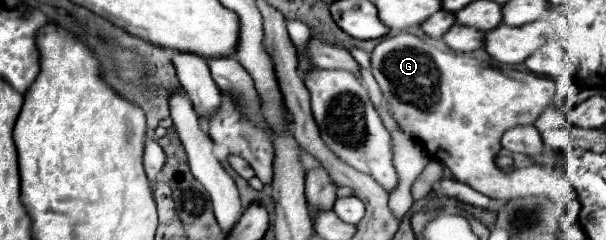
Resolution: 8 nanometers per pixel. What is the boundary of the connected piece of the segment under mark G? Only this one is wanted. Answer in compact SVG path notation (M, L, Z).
M408 32L386 36L380 40L372 56L372 74L380 84L382 94L390 100L396 122L412 138L422 140L424 148L430 154L436 154L432 158L448 166L458 182L472 186L488 198L506 202L528 196L544 196L550 202L564 202L566 206L576 202L574 188L570 188L570 182L562 170L534 168L534 172L502 172L494 164L494 158L502 148L500 138L506 132L506 128L512 128L514 124L534 124L540 112L546 108L546 104L554 98L554 80L532 72L518 72L512 68L490 68L478 62L476 58L446 52Z

